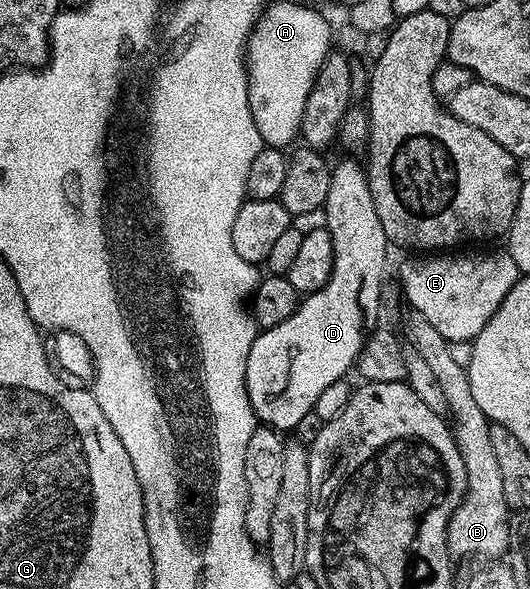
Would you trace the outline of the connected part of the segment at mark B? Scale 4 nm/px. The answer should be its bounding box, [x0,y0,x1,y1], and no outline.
[400,308,511,559]

